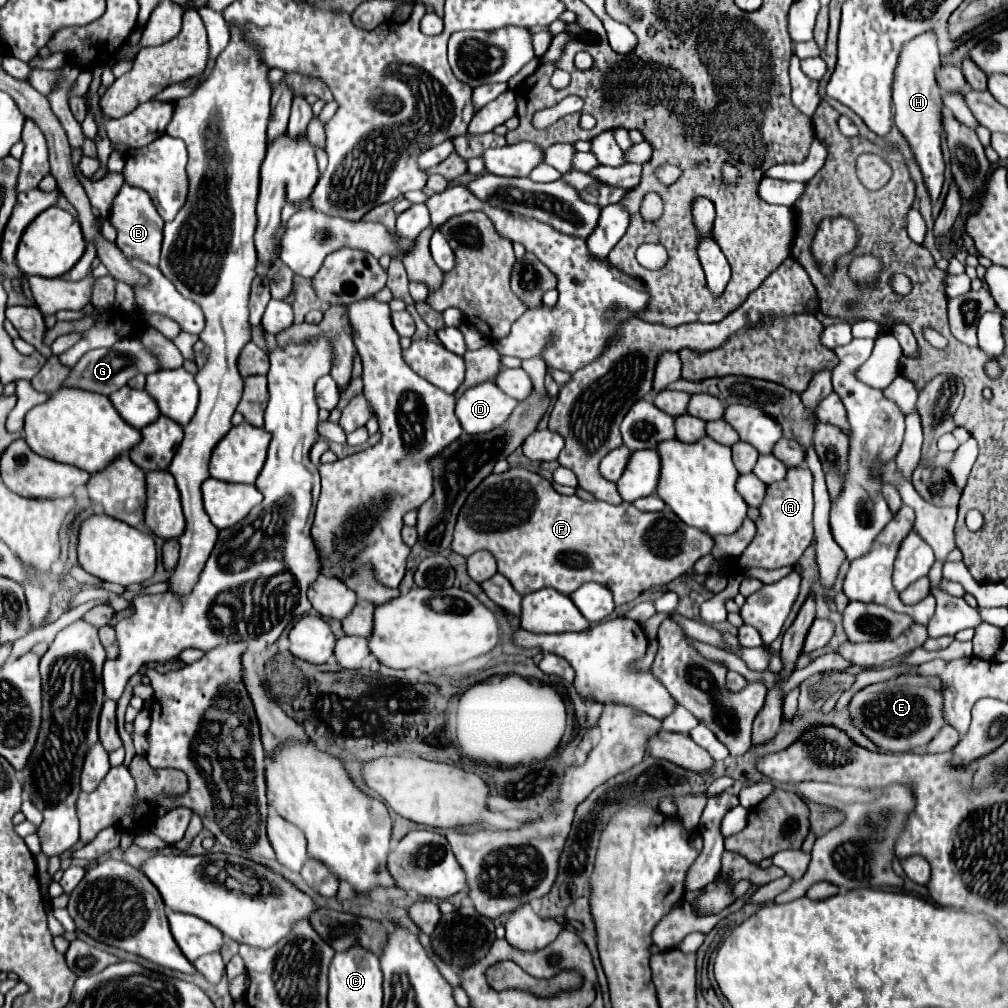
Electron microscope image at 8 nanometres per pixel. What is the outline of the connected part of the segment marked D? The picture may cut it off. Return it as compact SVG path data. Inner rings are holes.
M478 384L476 388L468 388L456 402L456 418L464 432L482 434L504 424L516 404L496 384Z

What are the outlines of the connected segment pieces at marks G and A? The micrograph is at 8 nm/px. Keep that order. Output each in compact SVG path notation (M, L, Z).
M126 336L124 340L118 340L112 348L98 348L98 350L90 350L86 352L80 362L72 368L68 380L64 382L64 386L70 388L82 388L82 390L90 390L90 392L98 392L104 396L110 396L112 392L120 390L130 378L134 378L136 374L152 374L160 370L160 362L158 356L150 354L144 344L138 340L138 336Z
M804 466L800 468L788 468L788 476L780 480L780 484L768 484L766 496L760 504L760 516L754 522L756 524L756 536L752 544L732 560L732 572L742 572L746 568L764 568L774 570L782 566L792 566L798 562L802 552L810 546L814 540L814 528L812 528L812 472Z

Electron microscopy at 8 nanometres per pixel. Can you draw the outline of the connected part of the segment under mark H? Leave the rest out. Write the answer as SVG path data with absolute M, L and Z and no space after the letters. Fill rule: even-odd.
M924 32L904 44L900 50L900 60L896 64L896 80L892 86L892 100L894 100L894 120L900 132L910 142L916 162L924 174L924 182L928 186L932 202L938 200L942 182L944 182L944 158L940 150L940 134L942 134L942 120L940 110L940 88L936 86L936 70L940 66L940 54L936 46L936 32Z

